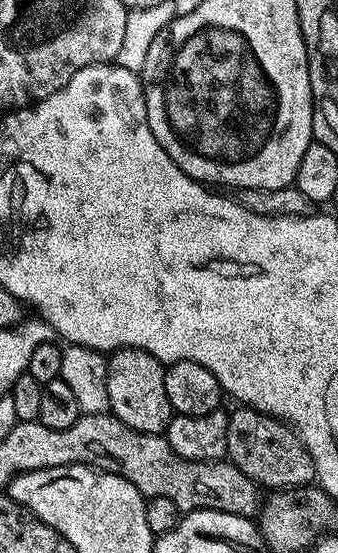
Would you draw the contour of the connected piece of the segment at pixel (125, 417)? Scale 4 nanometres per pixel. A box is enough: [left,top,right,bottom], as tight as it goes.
[107,348,173,435]

